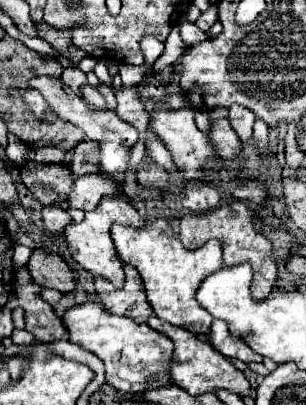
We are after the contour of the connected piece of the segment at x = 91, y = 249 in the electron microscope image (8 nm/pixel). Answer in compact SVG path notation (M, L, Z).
M104 197L100 201L100 205L92 211L92 213L86 213L84 221L82 223L70 223L66 229L64 229L64 239L68 243L68 249L74 257L74 261L86 269L86 271L92 271L94 275L98 277L104 277L108 281L112 281L116 287L122 287L122 281L124 281L124 271L122 271L122 261L118 259L116 255L116 247L112 243L112 237L110 237L110 225L114 221L120 221L124 225L142 225L142 217L140 213L136 211L134 205L130 205L124 197Z

